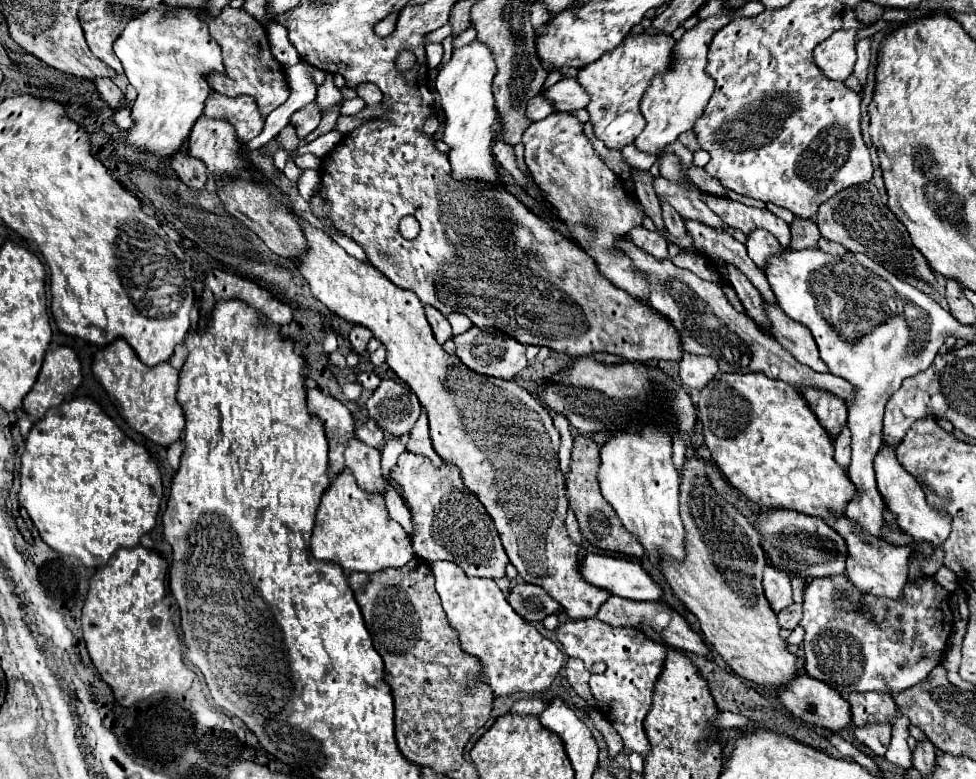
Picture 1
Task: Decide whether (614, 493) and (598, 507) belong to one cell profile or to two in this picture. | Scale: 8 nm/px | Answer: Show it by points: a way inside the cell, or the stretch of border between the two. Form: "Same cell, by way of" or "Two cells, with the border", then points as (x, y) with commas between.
Two cells, with the border (600, 447), (598, 478), (601, 493), (611, 504), (611, 507), (615, 509), (620, 522), (623, 522), (623, 527), (641, 543), (646, 554)

